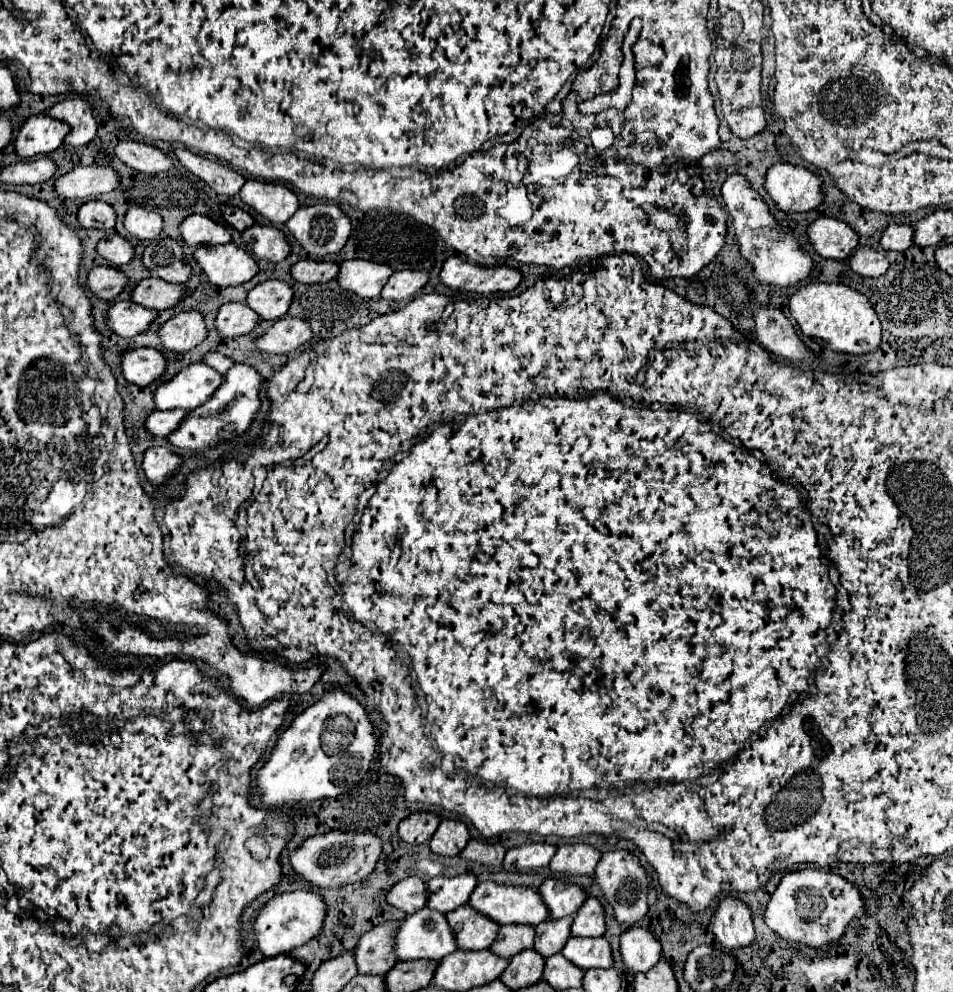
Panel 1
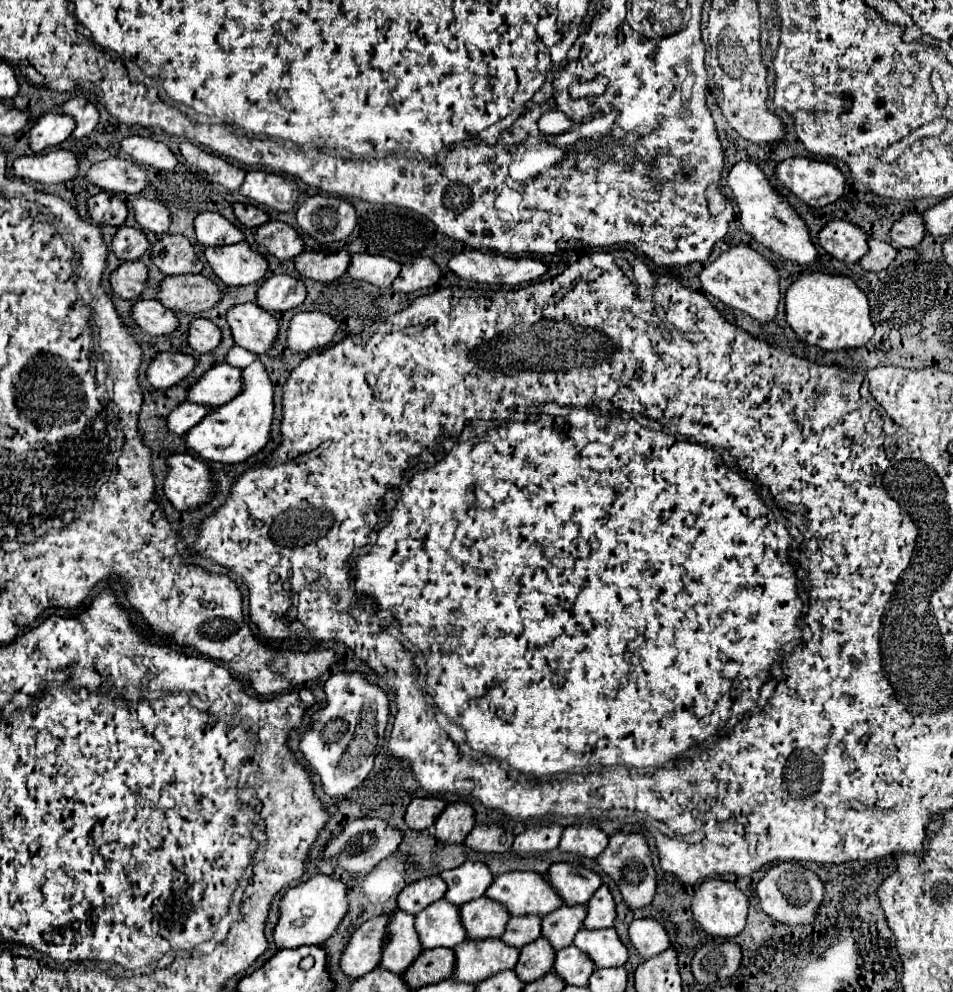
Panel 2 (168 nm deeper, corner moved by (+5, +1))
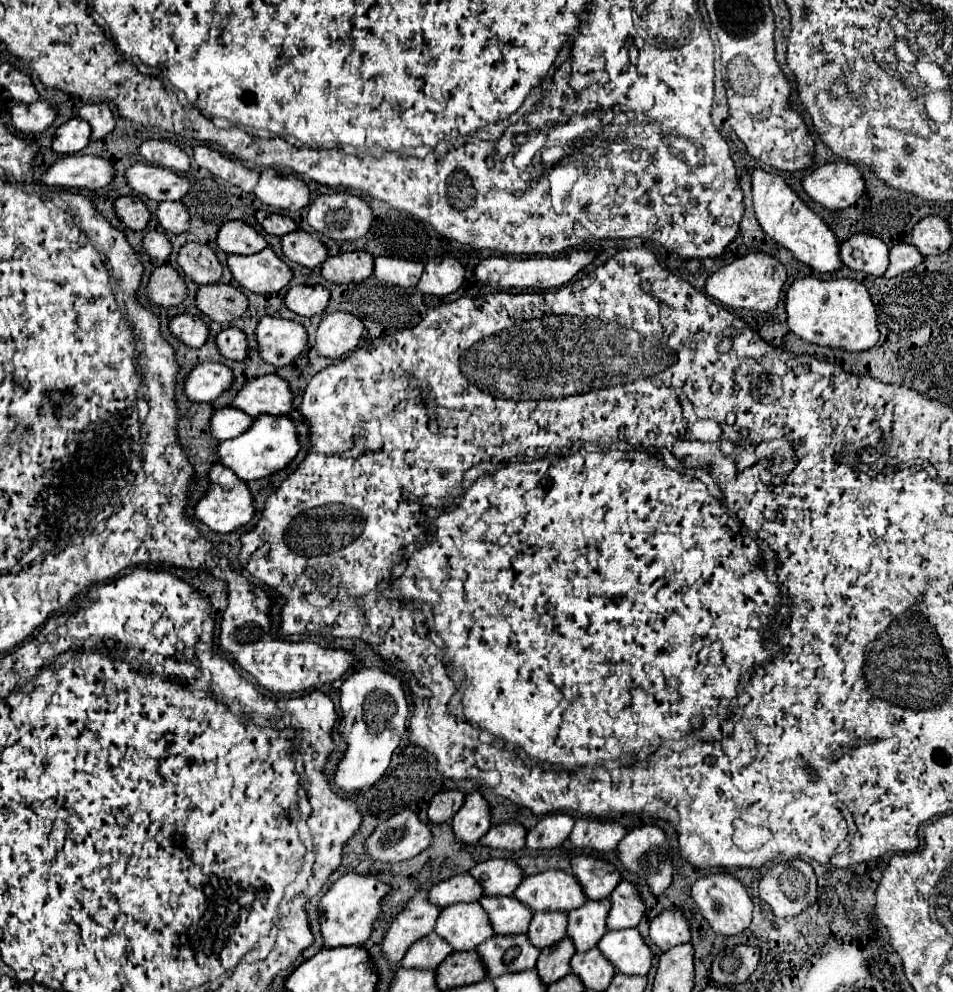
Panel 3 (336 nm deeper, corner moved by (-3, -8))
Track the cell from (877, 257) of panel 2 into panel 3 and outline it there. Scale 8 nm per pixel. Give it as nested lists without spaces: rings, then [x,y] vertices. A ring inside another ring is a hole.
[[[896,243],[890,247],[890,265],[884,273],[884,277],[896,277],[908,269],[914,269],[916,265],[920,265],[924,257],[918,253],[916,247],[908,245],[908,243]]]

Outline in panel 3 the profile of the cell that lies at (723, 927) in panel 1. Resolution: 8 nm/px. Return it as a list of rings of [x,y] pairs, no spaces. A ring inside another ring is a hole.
[[[716,873],[716,875],[708,875],[708,877],[700,877],[694,885],[692,885],[692,899],[696,901],[702,917],[710,923],[710,927],[714,929],[714,933],[724,935],[724,937],[732,937],[732,935],[740,935],[744,933],[750,923],[752,923],[752,909],[754,903],[746,891],[746,887],[732,877],[730,873]]]

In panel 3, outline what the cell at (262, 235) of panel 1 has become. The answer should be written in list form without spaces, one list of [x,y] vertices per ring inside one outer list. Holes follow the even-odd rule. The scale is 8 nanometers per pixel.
[[[292,231],[282,237],[282,251],[286,259],[304,267],[318,267],[328,257],[326,247],[306,231]]]

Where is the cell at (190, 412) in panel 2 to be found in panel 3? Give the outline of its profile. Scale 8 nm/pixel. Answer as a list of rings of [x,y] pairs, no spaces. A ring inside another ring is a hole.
[[[224,407],[224,409],[218,409],[210,417],[210,435],[220,441],[232,439],[232,437],[238,437],[240,433],[244,433],[244,429],[248,429],[250,423],[252,423],[252,419],[246,413],[242,413],[240,409]]]

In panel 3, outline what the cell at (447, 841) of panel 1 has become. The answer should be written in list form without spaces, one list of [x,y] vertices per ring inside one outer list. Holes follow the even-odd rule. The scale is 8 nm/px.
[[[468,793],[464,805],[452,819],[452,831],[460,843],[474,845],[490,829],[488,801],[478,793]]]

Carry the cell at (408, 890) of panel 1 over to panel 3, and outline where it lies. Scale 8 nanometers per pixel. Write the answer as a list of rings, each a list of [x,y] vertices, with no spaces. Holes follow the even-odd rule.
[[[468,873],[450,877],[442,883],[436,883],[428,893],[428,901],[442,909],[448,905],[454,905],[454,903],[478,901],[478,899],[480,899],[480,885],[476,885],[476,881],[472,881],[472,877],[468,877]]]

